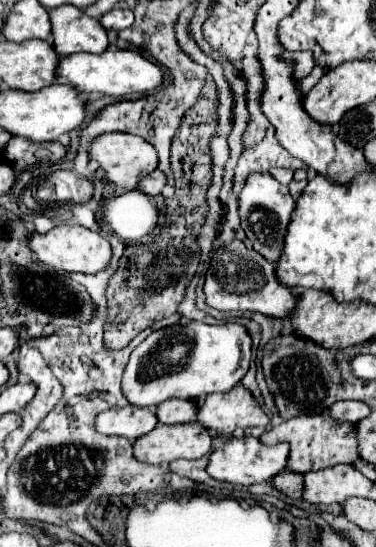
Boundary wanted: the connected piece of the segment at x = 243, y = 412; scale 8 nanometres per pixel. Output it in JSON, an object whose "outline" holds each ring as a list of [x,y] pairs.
{"outline":[[[236,385],[232,393],[208,395],[200,405],[198,421],[216,431],[214,435],[236,435],[250,427],[266,427],[268,417],[254,395],[244,385]]]}

